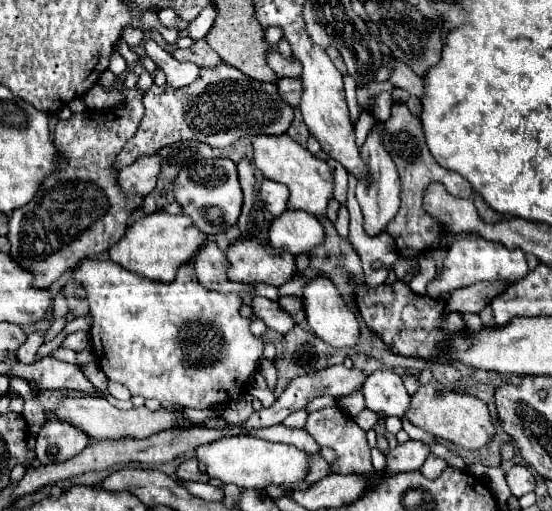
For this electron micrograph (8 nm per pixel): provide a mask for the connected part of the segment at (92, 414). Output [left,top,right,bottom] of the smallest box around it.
[54,396,190,440]

